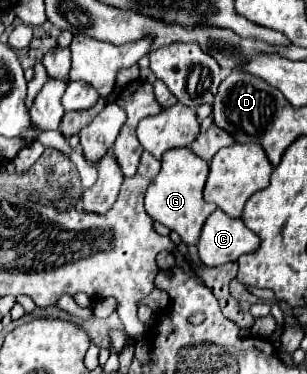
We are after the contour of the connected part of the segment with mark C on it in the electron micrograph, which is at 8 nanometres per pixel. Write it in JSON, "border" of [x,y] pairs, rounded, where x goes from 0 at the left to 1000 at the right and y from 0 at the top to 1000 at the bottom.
{"border":[[[700,559],[661,602],[642,666],[661,709],[707,714],[831,671],[844,650],[837,623],[805,612],[785,586],[739,580],[720,559]]]}

